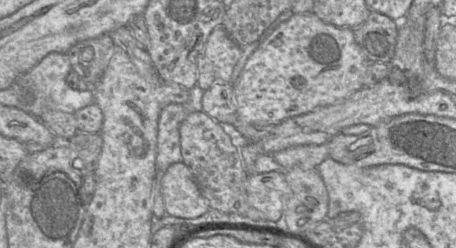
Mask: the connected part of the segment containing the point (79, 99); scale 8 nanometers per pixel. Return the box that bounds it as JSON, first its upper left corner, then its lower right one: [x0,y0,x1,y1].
[19,52,94,114]

